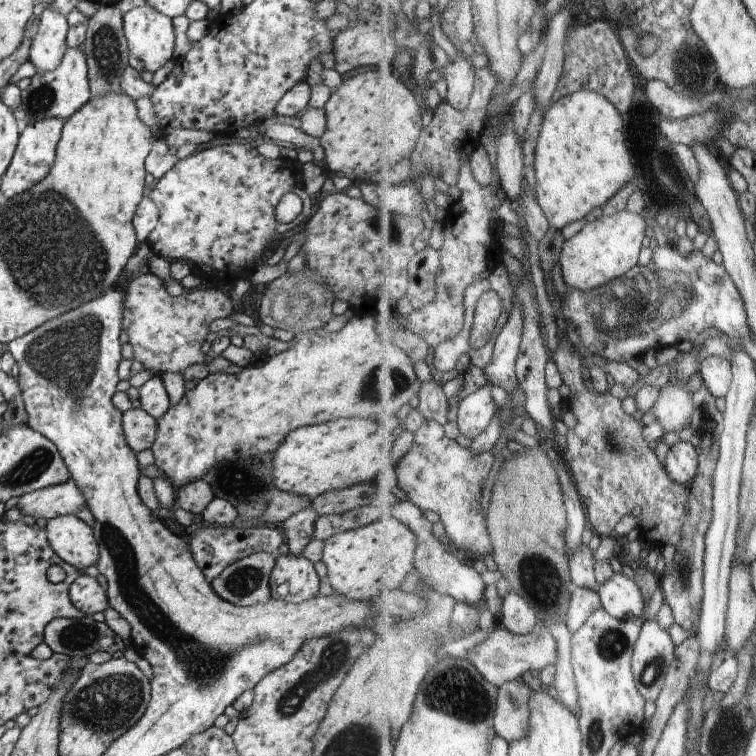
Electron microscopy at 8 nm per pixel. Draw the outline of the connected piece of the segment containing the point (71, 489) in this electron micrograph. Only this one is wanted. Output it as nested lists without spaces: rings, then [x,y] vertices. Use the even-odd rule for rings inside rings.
[[[70,479],[64,484],[22,495],[18,500],[17,508],[30,521],[37,518],[52,520],[56,516],[75,515],[78,510],[86,508],[86,502],[78,486]]]

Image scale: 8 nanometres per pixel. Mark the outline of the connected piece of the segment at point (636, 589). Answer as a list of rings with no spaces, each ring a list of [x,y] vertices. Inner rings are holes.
[[[617,573],[612,580],[604,583],[599,591],[603,606],[612,616],[622,620],[645,616],[648,603],[644,598],[641,584],[636,578],[632,580],[628,574]]]

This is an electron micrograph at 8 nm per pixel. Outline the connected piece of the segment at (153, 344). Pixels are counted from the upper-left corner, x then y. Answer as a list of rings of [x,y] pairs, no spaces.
[[[154,273],[136,274],[126,288],[122,330],[128,334],[133,348],[133,359],[142,363],[153,376],[166,372],[180,372],[192,364],[207,362],[202,344],[209,333],[209,326],[218,318],[230,317],[234,306],[231,295],[218,285],[199,286],[186,290],[182,296],[173,297]]]

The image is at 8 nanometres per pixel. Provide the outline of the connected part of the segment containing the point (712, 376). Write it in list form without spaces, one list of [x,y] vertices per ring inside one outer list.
[[[711,355],[703,359],[701,374],[704,384],[717,397],[727,397],[732,390],[735,372],[731,360],[722,355]]]

